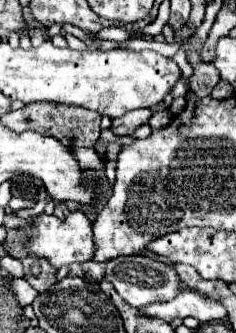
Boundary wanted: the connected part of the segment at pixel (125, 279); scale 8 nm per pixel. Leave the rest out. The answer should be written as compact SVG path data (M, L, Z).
M121 256L109 260L105 278L115 286L115 290L125 298L125 302L135 308L149 306L153 302L169 302L181 292L181 280L177 278L177 272L171 266L143 256Z

